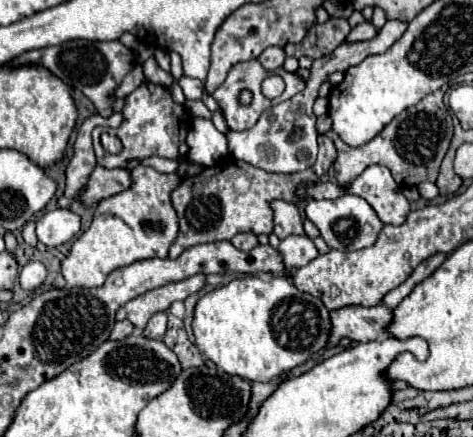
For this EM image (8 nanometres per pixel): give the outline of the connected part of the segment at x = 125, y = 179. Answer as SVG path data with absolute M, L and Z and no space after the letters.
M97 166L91 172L91 178L81 194L81 202L85 204L95 204L101 198L109 198L113 194L119 194L131 186L131 172L125 170L105 170L103 166Z

